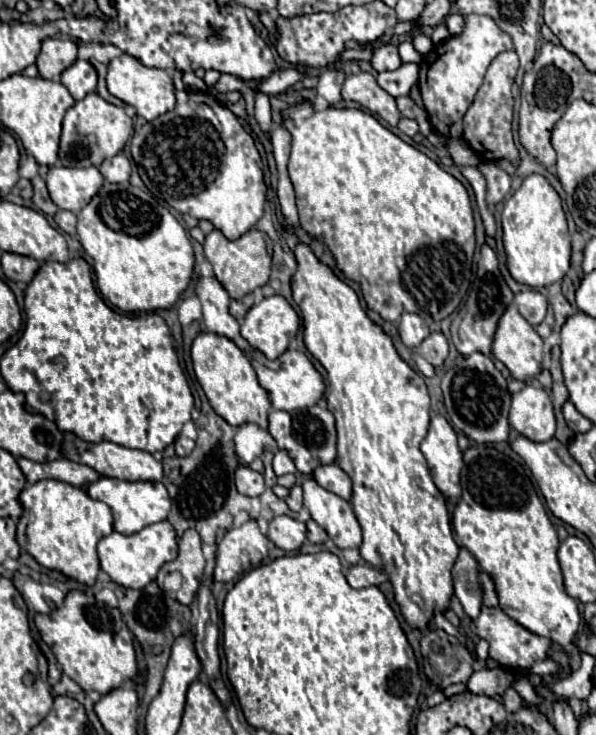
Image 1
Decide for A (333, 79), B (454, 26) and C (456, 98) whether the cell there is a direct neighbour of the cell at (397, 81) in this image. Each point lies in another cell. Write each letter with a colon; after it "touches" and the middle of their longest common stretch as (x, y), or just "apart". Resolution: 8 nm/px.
A: apart
B: apart
C: touches (418, 74)

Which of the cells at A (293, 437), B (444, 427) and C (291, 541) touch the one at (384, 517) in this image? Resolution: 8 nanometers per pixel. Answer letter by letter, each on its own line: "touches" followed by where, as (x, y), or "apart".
A: touches (336, 432)
B: touches (427, 462)
C: apart

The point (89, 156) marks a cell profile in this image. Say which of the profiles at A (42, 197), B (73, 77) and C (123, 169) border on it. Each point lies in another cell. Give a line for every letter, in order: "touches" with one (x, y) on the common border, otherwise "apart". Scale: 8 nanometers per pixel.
A: apart
B: touches (85, 96)
C: touches (110, 157)

